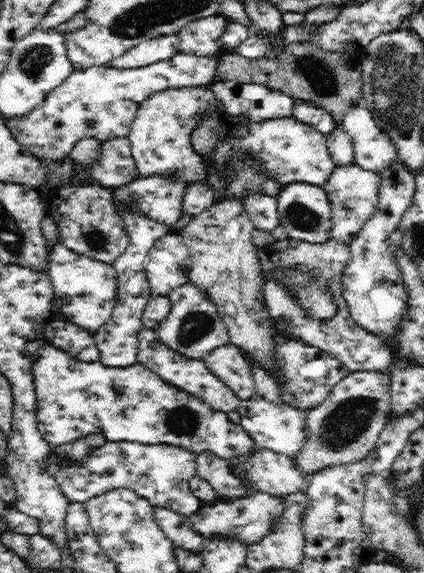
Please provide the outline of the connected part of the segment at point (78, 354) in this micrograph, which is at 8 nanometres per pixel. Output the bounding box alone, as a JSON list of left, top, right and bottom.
[44,318,100,362]

